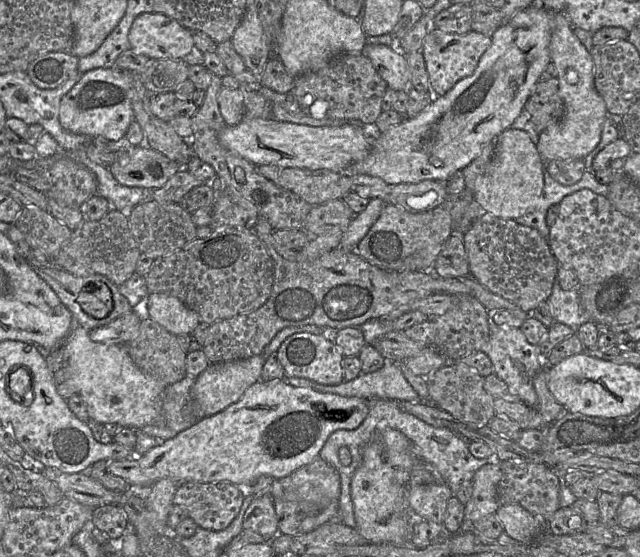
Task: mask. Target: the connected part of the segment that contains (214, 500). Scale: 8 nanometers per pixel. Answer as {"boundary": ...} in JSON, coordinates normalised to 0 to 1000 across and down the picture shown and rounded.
{"boundary":[[[341,864],[330,867],[284,867],[270,894],[270,907],[291,914],[294,928],[323,952],[344,953],[353,950],[373,923],[384,889],[394,885],[392,873],[369,873],[359,865]]]}

